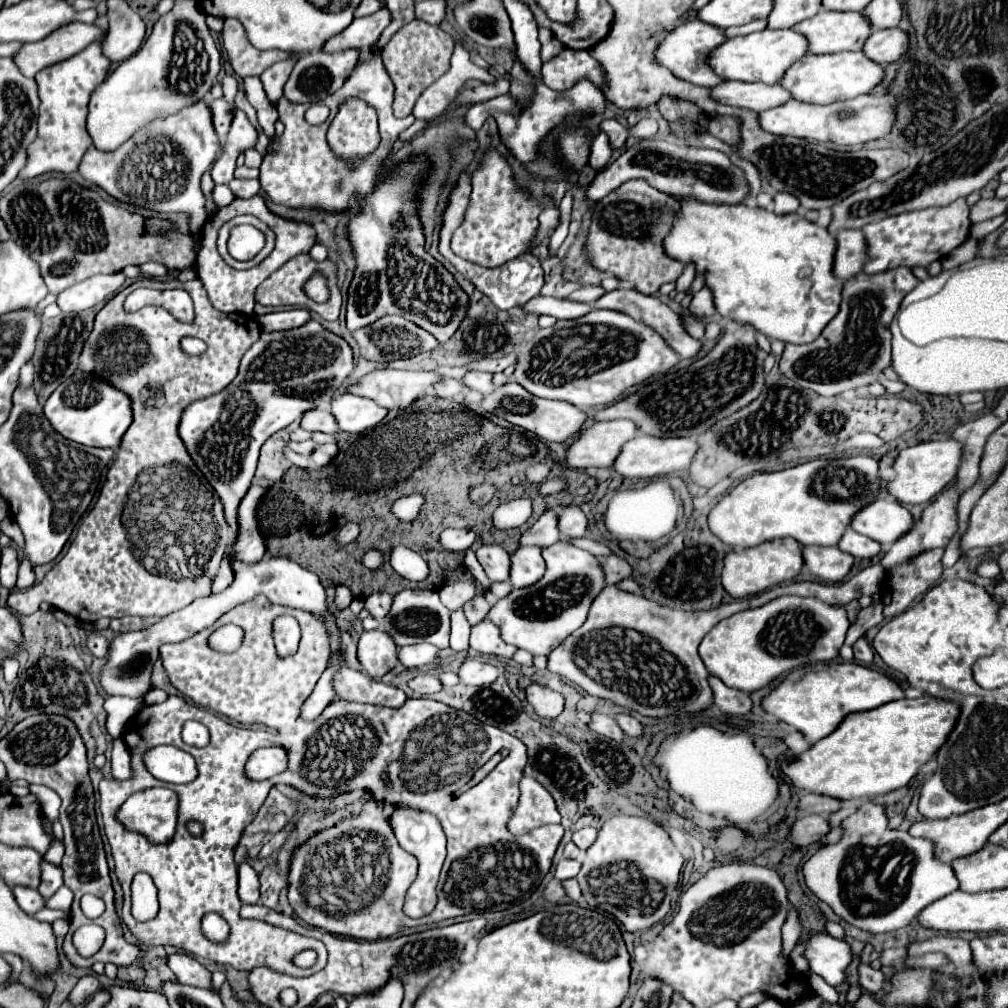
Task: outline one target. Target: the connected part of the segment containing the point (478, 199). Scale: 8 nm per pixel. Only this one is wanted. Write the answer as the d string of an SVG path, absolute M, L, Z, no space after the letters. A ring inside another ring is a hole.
M488 151L482 167L472 175L470 207L466 211L464 223L452 237L452 251L476 265L500 267L518 255L530 253L528 241L532 241L532 233L538 229L540 211L542 207L538 201L532 201L524 191L516 191L512 171L502 155Z

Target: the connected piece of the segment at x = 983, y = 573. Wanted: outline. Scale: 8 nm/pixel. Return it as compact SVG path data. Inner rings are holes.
M983 559L979 562L975 572L981 577L994 579L1001 573L1001 569L995 560Z

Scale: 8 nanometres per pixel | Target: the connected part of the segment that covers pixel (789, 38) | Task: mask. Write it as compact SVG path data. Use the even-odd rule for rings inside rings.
M764 29L764 31L744 35L744 37L726 39L722 45L718 45L716 49L708 53L706 61L710 69L722 79L738 79L746 83L760 81L760 83L772 85L782 79L782 75L794 61L806 55L806 49L808 49L806 37L802 37L800 33L794 33L790 29L784 29L784 31Z

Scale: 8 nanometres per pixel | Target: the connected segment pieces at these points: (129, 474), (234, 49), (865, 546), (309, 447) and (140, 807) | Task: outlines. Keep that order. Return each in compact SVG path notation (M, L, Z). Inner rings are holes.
M198 278L185 283L178 279L172 279L172 283L138 279L98 311L82 347L78 371L92 373L122 393L128 393L132 397L134 421L122 437L96 505L84 517L66 555L50 569L40 585L36 583L12 593L8 607L18 613L34 613L46 601L82 623L94 623L102 617L112 619L124 615L164 617L198 597L210 595L210 579L216 575L228 543L228 525L218 495L188 457L178 437L178 421L188 403L222 391L236 377L242 355L258 341L260 334L255 318L216 311ZM138 287L186 289L196 307L196 319L184 325L162 307L142 307L136 313L126 313L122 307L124 299ZM104 333L110 333L106 337L110 345L116 341L112 353L106 353ZM184 335L200 337L208 345L206 353L198 357L184 355L178 347ZM132 337L142 337L148 343L148 355L136 371L132 371ZM138 477L148 479L148 491L144 491L144 499L132 499L132 505L126 505L128 493Z
M226 19L224 29L222 29L222 39L224 39L224 49L228 53L228 59L232 63L232 69L238 77L248 77L248 75L260 75L264 69L272 67L278 61L286 61L292 57L286 51L258 51L250 45L246 39L244 27L236 19Z
M848 529L844 533L844 537L838 541L838 549L844 553L850 553L856 559L870 559L876 553L880 553L882 545L860 535L860 533L856 533L856 531L852 531L852 529Z
M311 439L303 442L294 442L290 440L287 443L287 446L298 454L308 455L308 453L312 453L312 451L314 451L316 443L314 443L314 441L312 441Z
M166 787L144 789L126 799L118 811L118 821L146 835L152 843L166 843L176 829L176 805L176 793Z

